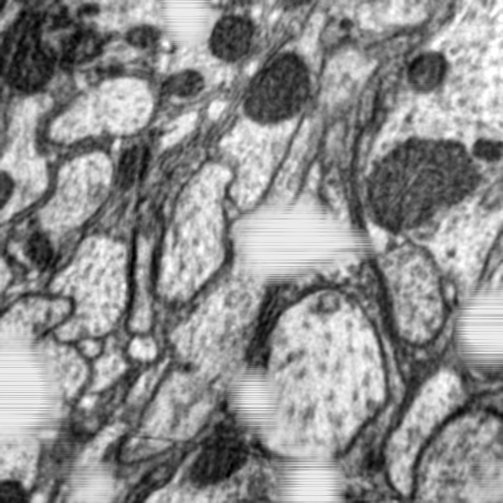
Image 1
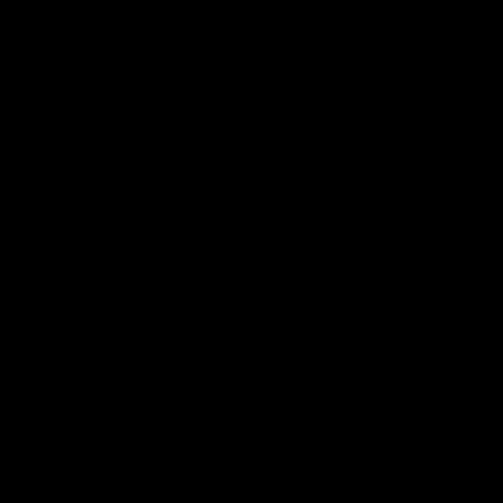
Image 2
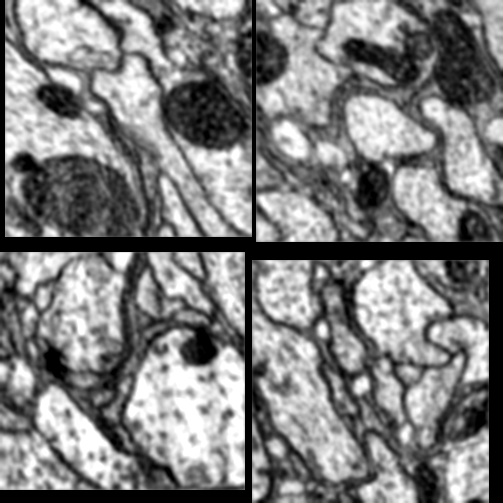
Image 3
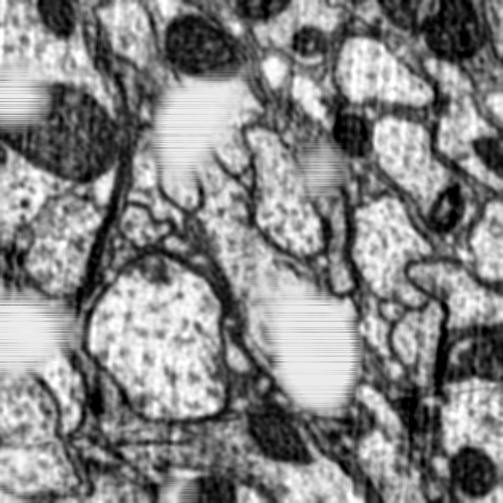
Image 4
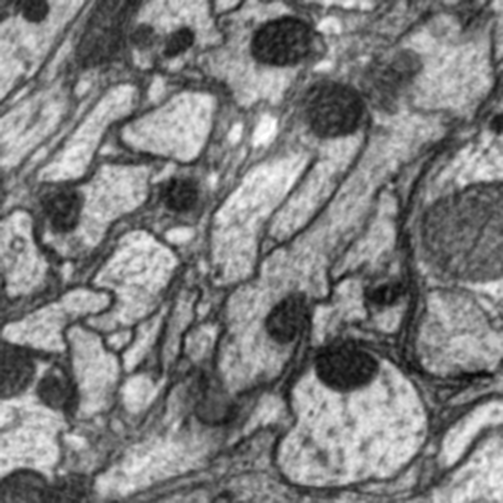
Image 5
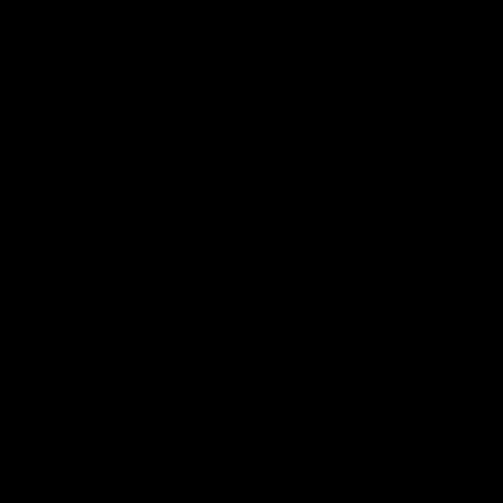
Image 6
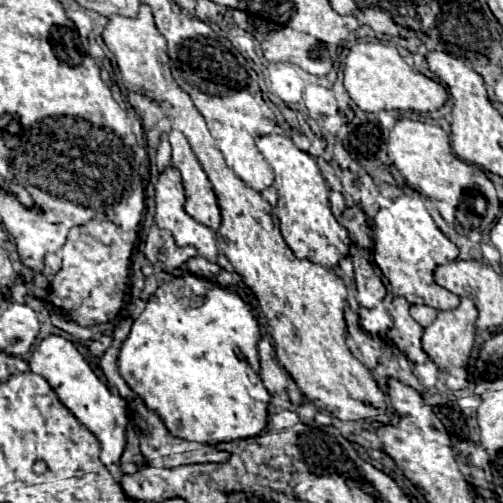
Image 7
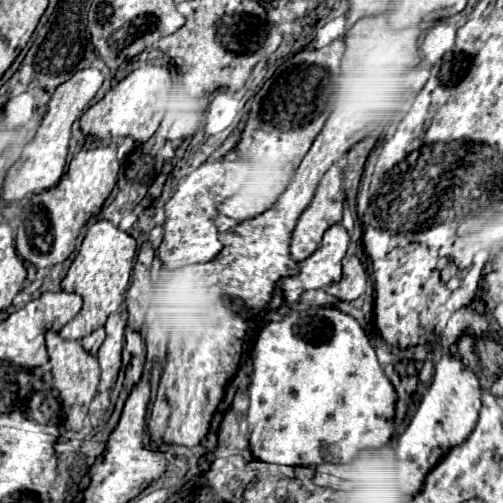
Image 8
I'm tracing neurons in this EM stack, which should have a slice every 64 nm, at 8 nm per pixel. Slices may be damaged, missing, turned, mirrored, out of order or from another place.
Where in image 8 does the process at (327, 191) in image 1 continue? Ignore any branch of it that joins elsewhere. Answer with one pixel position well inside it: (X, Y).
(323, 268)

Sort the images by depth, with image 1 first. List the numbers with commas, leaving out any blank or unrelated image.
1, 4, 7, 3, 8, 5

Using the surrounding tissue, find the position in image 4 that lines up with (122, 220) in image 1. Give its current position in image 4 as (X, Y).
(360, 189)

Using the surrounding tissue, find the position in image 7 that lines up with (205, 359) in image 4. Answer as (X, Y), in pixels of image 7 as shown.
(241, 376)

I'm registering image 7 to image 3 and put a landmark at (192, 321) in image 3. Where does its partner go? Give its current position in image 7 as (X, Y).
(197, 272)

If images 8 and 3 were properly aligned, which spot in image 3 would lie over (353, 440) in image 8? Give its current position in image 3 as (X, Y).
(172, 463)

